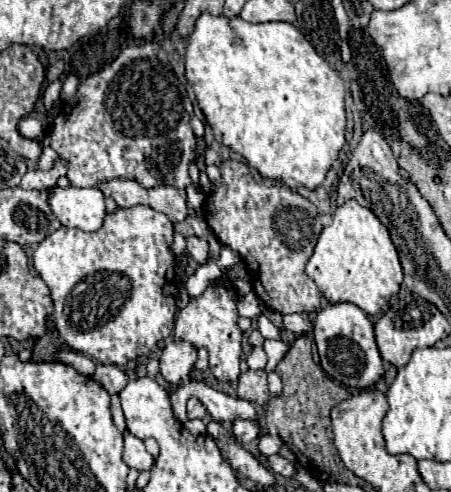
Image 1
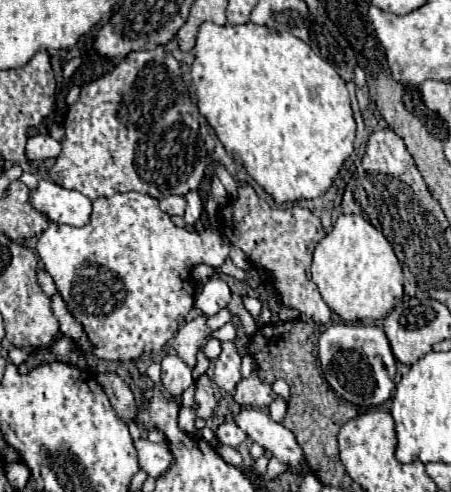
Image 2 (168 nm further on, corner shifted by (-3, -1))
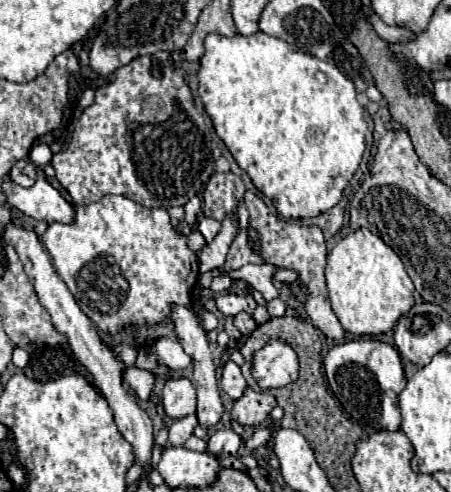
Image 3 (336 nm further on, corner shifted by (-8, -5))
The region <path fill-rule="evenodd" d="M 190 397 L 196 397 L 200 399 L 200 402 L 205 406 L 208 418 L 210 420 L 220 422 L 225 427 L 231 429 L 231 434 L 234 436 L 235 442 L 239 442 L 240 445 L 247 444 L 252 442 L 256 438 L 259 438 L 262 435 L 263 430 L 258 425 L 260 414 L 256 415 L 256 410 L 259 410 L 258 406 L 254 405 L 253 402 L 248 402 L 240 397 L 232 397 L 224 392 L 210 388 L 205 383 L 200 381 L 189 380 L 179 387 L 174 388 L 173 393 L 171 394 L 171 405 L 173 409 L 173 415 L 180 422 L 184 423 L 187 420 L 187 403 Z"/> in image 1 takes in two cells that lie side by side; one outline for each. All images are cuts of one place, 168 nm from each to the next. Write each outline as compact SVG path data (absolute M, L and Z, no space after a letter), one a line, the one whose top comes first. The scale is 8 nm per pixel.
M189 380L174 388L171 394L173 415L180 422L187 420L187 403L190 397L200 399L205 406L208 418L220 422L225 427L231 427L235 420L251 420L259 423L260 414L256 415L258 406L240 397L232 397L224 392L210 388L200 381Z
M241 419L235 420L231 424L230 429L235 442L239 442L240 445L252 442L256 438L259 438L263 432L255 421Z

